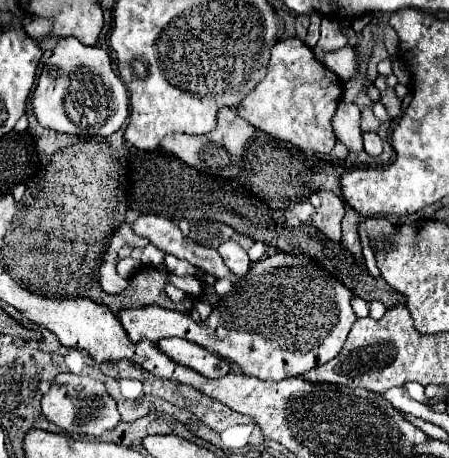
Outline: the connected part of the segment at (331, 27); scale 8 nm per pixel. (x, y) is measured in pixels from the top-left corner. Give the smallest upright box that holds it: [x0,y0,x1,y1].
[319,17,347,51]

